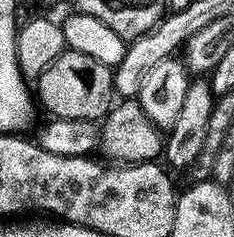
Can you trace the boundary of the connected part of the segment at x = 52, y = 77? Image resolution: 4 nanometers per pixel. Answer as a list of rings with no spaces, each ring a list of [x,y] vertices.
[[[66,50],[36,82],[40,100],[52,114],[50,116],[67,122],[103,121],[110,112],[114,84],[116,85],[116,78],[111,67],[100,64],[90,56],[69,50]]]

